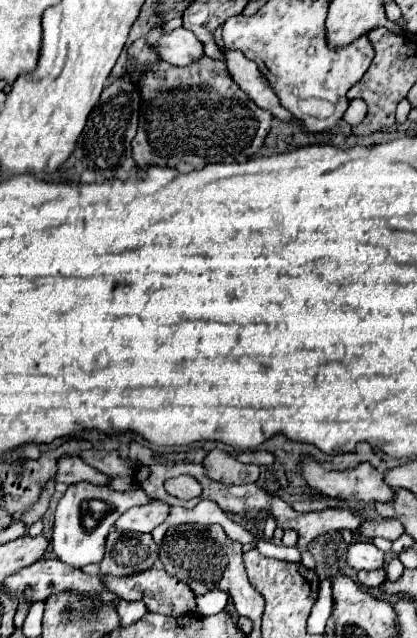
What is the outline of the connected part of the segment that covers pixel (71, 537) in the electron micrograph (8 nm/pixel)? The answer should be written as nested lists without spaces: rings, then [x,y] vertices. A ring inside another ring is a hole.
[[[80,482],[80,484],[72,484],[68,486],[66,494],[62,496],[58,508],[56,508],[56,522],[54,522],[54,530],[52,530],[52,548],[54,554],[58,556],[58,560],[62,560],[64,564],[72,566],[72,568],[84,568],[86,564],[96,564],[102,560],[104,550],[106,550],[106,536],[113,528],[120,514],[126,512],[126,508],[132,506],[142,506],[154,502],[148,494],[144,494],[144,490],[130,490],[130,492],[116,492],[112,488],[106,486],[94,486],[88,482]],[[90,500],[100,500],[110,504],[114,510],[108,510],[102,518],[94,518],[90,514]]]

